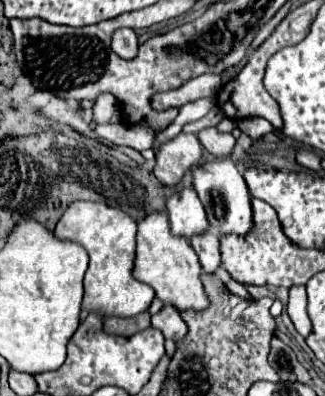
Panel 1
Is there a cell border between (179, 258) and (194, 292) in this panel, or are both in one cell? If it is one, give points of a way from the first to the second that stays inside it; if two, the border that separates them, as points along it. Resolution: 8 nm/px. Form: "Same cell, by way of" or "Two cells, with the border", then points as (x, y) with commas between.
Same cell, by way of (185, 271)

